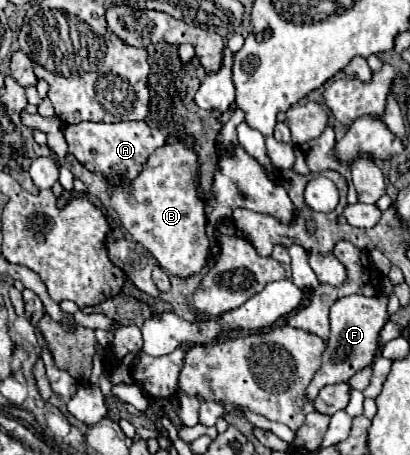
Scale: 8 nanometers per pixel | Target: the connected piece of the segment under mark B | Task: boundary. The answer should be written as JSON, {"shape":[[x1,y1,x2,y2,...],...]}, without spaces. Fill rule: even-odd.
{"shape":[[184,138,178,144,166,144,158,148,148,162,144,164,144,170,140,176,124,184,124,188,114,188,112,190,112,208,118,212,122,226,128,230,128,234,140,242,148,252,158,260,158,264,172,272,174,276,186,278,202,270,206,266,208,258,208,236,206,236,206,214,204,214,204,202,200,200,198,194,198,158,192,150,192,140,194,138]]}

